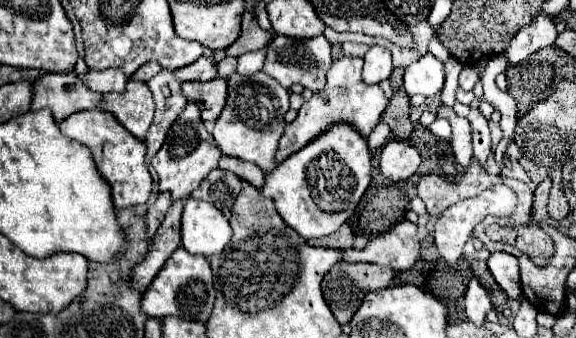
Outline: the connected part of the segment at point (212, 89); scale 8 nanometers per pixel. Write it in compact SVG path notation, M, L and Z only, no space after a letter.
M214 78L208 82L186 82L182 94L188 102L198 102L204 122L214 122L226 102L226 80Z

